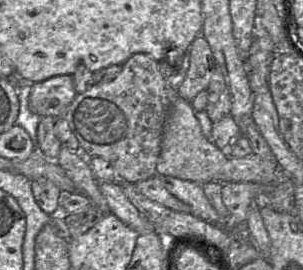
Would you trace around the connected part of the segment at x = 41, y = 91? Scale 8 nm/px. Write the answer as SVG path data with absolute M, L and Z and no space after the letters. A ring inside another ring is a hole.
M71 75L53 76L31 84L29 108L41 117L57 118L67 110L76 94Z

